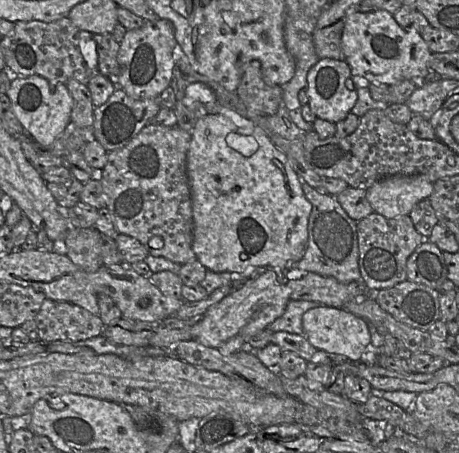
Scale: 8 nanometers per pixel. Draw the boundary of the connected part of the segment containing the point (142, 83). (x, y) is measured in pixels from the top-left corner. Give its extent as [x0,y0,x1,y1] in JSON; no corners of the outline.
[117,19,176,99]

